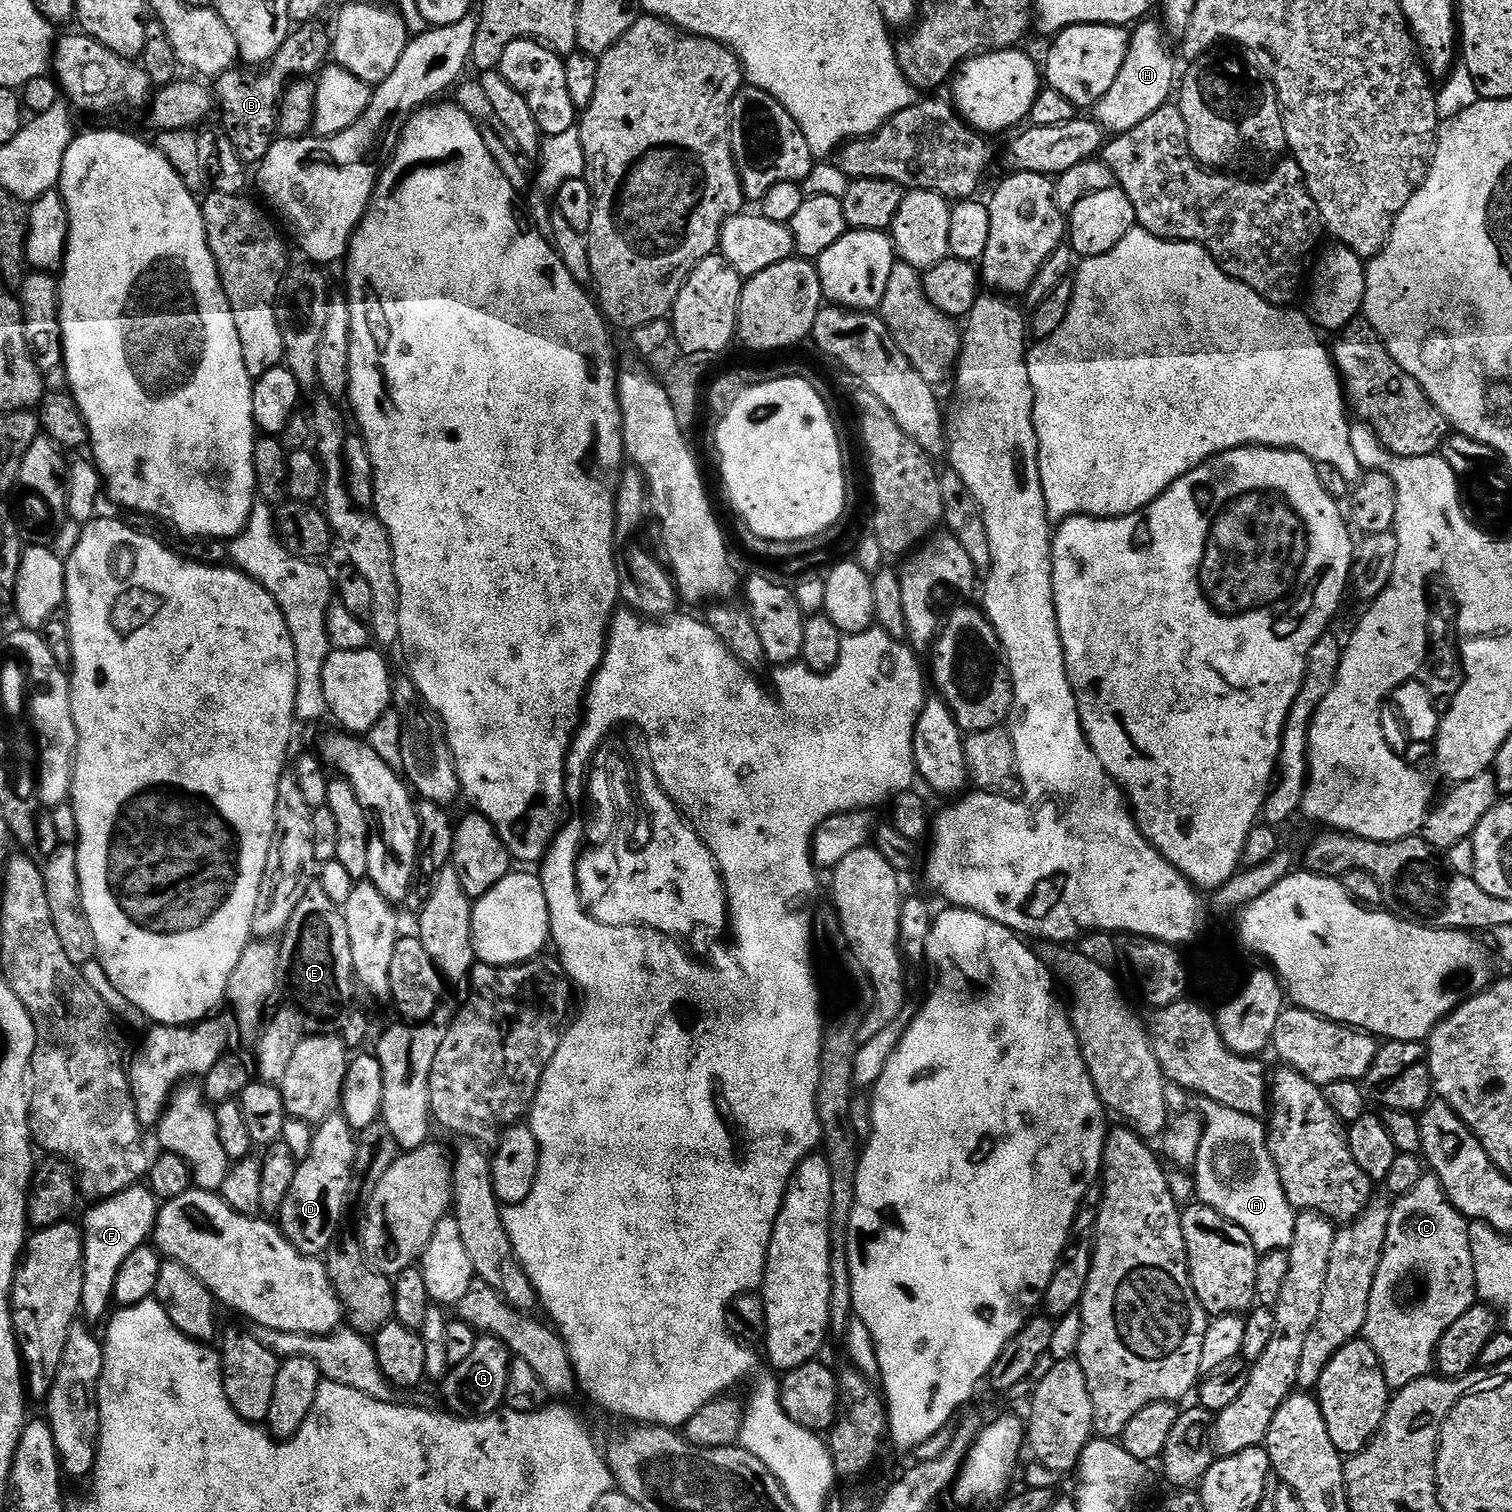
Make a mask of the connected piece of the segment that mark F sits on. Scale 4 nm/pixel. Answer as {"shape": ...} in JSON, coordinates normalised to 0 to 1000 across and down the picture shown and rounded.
{"shape":[[[92,783],[62,796],[56,803],[53,810],[56,817],[54,870],[59,876],[62,877],[72,870],[78,840],[89,827],[99,821],[103,814],[105,797],[100,786]]]}

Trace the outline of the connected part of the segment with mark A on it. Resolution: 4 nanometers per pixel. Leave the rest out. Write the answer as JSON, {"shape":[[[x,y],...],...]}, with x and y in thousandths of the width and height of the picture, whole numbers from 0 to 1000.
{"shape":[[[795,726],[791,731],[797,743],[796,754],[792,761],[792,769],[790,772],[790,790],[793,796],[806,800],[813,808],[821,811],[824,816],[827,816],[828,823],[831,829],[848,828],[852,827],[856,819],[858,800],[851,792],[851,787],[848,787],[848,782],[845,771],[842,769],[838,758],[838,745],[831,738],[821,737],[819,734],[808,731],[802,728]]]}

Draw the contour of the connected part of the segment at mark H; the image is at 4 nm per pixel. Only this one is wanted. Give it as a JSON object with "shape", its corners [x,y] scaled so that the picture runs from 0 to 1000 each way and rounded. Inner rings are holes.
{"shape":[[[752,15],[748,19],[745,41],[742,42],[742,46],[739,46],[737,57],[734,57],[734,60],[731,60],[731,62],[729,62],[728,67],[721,72],[722,79],[735,90],[741,90],[743,87],[750,86],[753,81],[758,81],[758,78],[761,78],[763,73],[776,65],[776,59],[779,56],[779,48],[778,50],[775,34],[770,30],[771,19],[767,15],[759,15]]]}

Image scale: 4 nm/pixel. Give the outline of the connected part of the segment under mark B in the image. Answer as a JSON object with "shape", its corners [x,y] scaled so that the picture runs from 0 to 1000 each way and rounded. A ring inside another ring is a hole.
{"shape":[[[207,15],[194,18],[189,28],[187,28],[183,38],[176,43],[177,50],[169,50],[167,53],[163,53],[159,46],[154,46],[142,51],[142,63],[145,71],[146,69],[148,71],[148,77],[151,79],[149,89],[163,109],[171,109],[179,99],[180,93],[183,92],[183,75],[192,54],[194,52],[208,51],[215,44],[220,33],[220,24],[218,19],[216,21],[216,19],[211,19],[212,17]]]}

